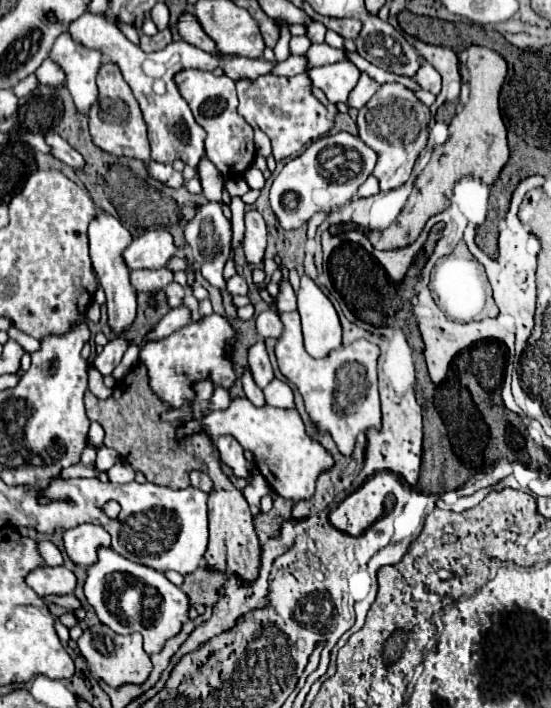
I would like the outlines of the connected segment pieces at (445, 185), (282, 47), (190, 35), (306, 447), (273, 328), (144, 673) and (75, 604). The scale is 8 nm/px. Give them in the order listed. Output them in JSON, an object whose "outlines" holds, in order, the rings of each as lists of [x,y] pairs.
{"outlines":[[[[469,46],[467,48],[467,66],[469,66],[469,102],[457,110],[457,116],[449,124],[449,140],[431,152],[431,160],[427,162],[425,170],[413,184],[413,192],[403,206],[397,222],[385,230],[379,232],[379,240],[375,240],[375,230],[369,232],[369,238],[373,246],[377,248],[391,248],[391,246],[407,246],[409,242],[415,240],[415,236],[421,232],[425,226],[427,218],[433,216],[435,212],[443,210],[443,200],[451,196],[453,184],[459,176],[463,174],[473,174],[479,176],[485,184],[493,184],[495,178],[499,176],[499,170],[505,166],[509,158],[509,148],[507,148],[507,130],[501,120],[499,112],[499,90],[503,86],[505,74],[507,74],[507,64],[505,60],[481,46]]],[[[281,24],[281,36],[279,36],[279,40],[277,40],[275,48],[273,48],[275,50],[275,58],[279,62],[283,62],[289,56],[289,38],[291,38],[291,34],[287,30],[287,24]]],[[[181,12],[179,14],[177,32],[185,42],[189,42],[189,44],[193,44],[201,50],[207,50],[207,52],[217,52],[215,42],[211,42],[211,38],[203,32],[203,28],[199,26],[199,20],[191,12]]],[[[237,398],[229,404],[227,410],[215,410],[201,420],[183,422],[177,426],[175,440],[183,442],[187,436],[199,432],[205,432],[213,440],[223,434],[231,434],[243,448],[255,454],[255,464],[271,488],[279,496],[295,502],[311,498],[319,472],[327,470],[333,464],[331,456],[305,434],[305,426],[297,410],[281,410],[273,406],[255,408],[247,398]]],[[[267,310],[267,312],[261,312],[257,316],[257,332],[259,332],[259,336],[263,336],[263,338],[269,338],[269,336],[279,338],[281,330],[283,330],[283,324],[281,324],[277,312]]],[[[103,624],[87,628],[81,634],[81,638],[77,640],[77,646],[79,646],[83,658],[87,660],[91,674],[97,680],[103,680],[105,684],[109,684],[111,688],[119,688],[123,684],[141,686],[149,678],[149,674],[151,674],[151,658],[149,658],[149,654],[145,654],[141,644],[143,644],[141,634],[121,636],[121,634],[115,634],[111,628],[103,626]]],[[[67,594],[67,596],[47,596],[45,600],[47,602],[55,602],[57,606],[63,606],[69,612],[75,612],[77,608],[83,608],[81,602],[77,600],[77,596],[73,596],[73,594]]]]}

